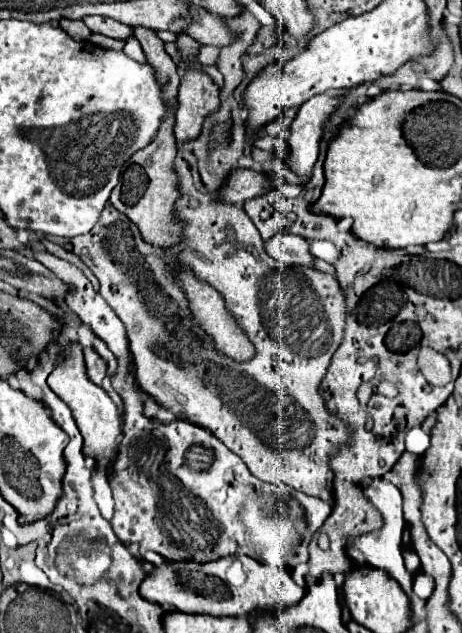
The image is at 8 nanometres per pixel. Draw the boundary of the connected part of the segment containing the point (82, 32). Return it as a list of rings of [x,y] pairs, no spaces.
[[[60,20],[60,28],[62,28],[62,30],[66,30],[66,32],[68,32],[68,36],[70,36],[70,38],[74,38],[74,40],[78,40],[78,42],[86,42],[86,40],[88,40],[88,36],[92,34],[92,32],[84,26],[84,22]]]

